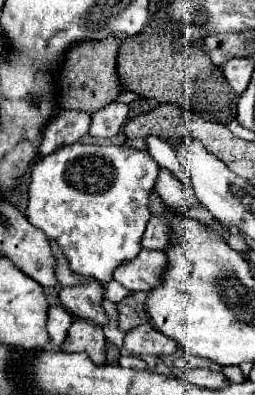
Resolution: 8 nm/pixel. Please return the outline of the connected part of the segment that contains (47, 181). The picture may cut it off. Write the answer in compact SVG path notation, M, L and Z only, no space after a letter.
M73 143L61 147L53 155L41 157L31 171L29 205L25 217L37 229L43 229L49 239L55 239L69 259L71 271L79 275L93 275L101 283L111 281L113 269L123 261L135 259L141 251L141 237L151 219L149 193L155 187L159 165L147 151L131 145L83 145Z

